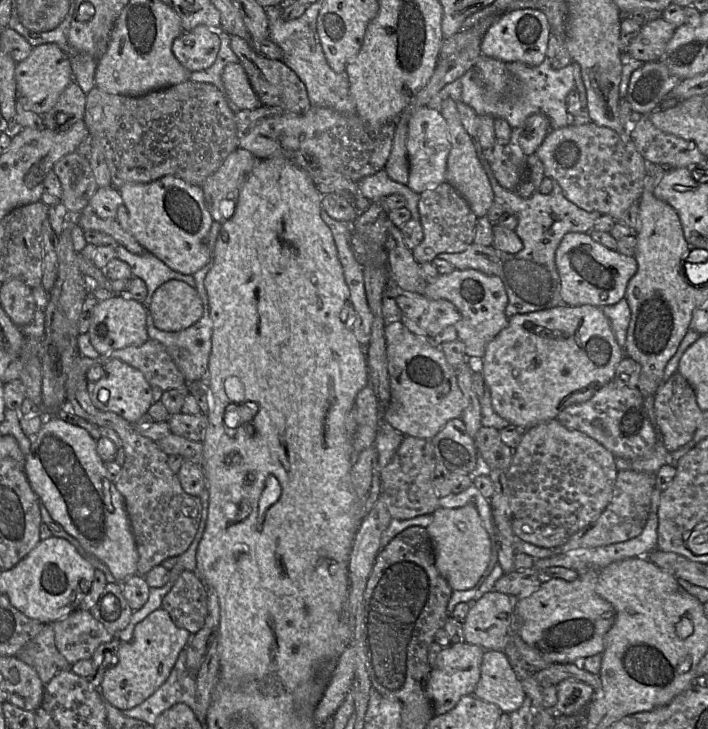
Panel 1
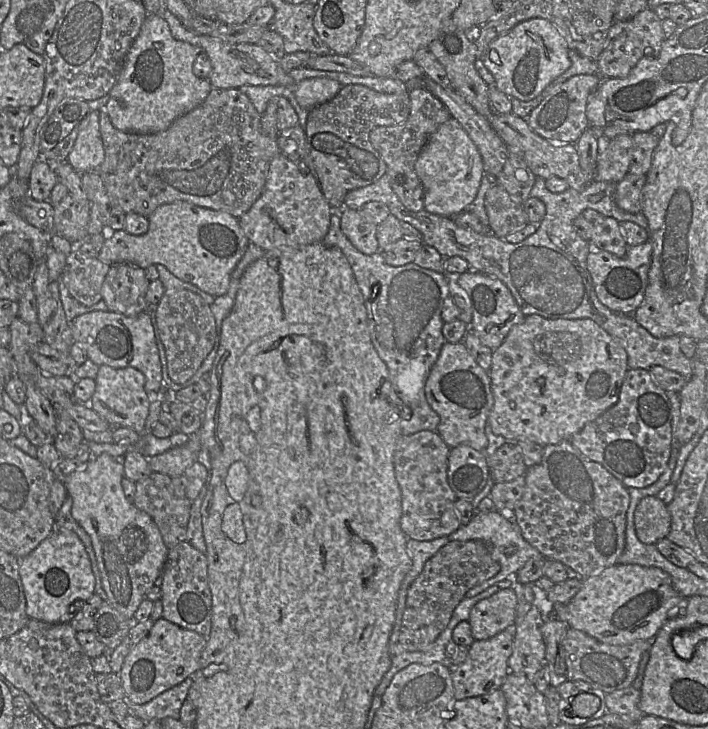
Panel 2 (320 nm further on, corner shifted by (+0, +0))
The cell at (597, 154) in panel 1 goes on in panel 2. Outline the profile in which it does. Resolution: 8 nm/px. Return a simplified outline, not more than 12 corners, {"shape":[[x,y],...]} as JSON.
{"shape":[[492,110],[490,123],[508,151],[536,177],[589,182],[575,144],[552,142],[527,119]]}

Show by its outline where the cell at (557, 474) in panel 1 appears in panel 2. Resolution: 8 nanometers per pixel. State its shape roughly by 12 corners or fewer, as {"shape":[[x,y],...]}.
{"shape":[[570,440],[514,507],[523,538],[582,579],[617,563],[629,494]]}

